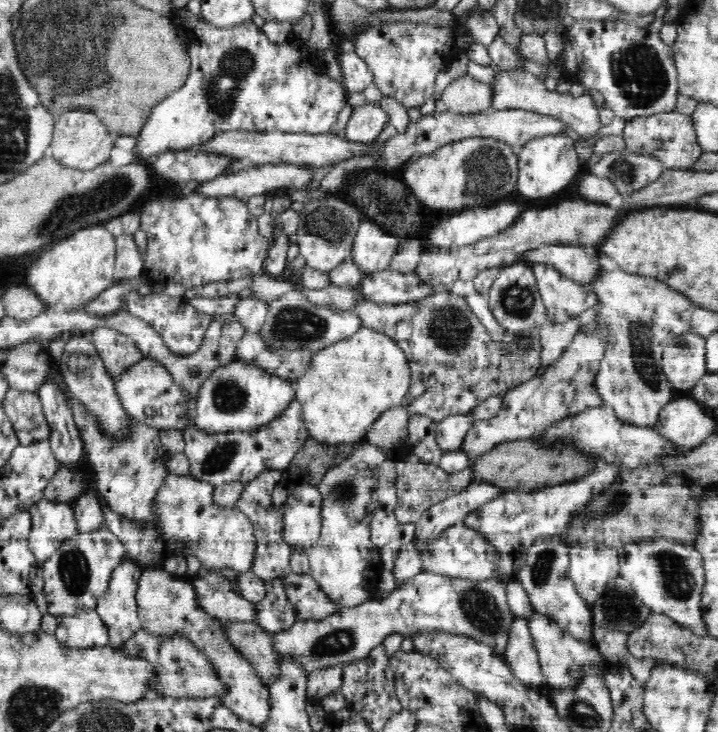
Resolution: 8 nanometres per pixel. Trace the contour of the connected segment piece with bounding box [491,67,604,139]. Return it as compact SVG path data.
M521 69L497 71L492 82L493 102L491 108L494 110L527 110L559 118L572 129L576 130L580 136L591 138L600 127L604 126L601 116L602 111L598 110L596 104L589 94L579 97L572 97L570 93L560 94L557 91L546 89L544 81L537 78L534 74Z

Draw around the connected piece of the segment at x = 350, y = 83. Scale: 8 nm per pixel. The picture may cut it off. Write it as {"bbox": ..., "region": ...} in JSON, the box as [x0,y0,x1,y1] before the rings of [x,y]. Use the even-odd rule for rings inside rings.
{"bbox":[337,51,373,94],"region":[[[354,51],[337,54],[340,68],[342,69],[342,83],[348,94],[362,92],[373,82],[371,68]]]}

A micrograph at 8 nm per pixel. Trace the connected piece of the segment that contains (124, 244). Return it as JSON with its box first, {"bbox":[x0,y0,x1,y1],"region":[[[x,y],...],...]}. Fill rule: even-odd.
{"bbox":[113,233,144,282],"region":[[[122,233],[115,237],[117,257],[115,258],[115,271],[113,278],[117,282],[135,279],[144,275],[144,257],[140,255],[135,244],[134,235]]]}

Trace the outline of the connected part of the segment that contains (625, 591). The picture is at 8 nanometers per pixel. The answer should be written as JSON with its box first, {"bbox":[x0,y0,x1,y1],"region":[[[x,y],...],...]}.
{"bbox":[590,576,653,634],"region":[[[620,576],[608,582],[590,609],[594,628],[622,630],[626,634],[636,633],[653,614],[642,599],[629,590],[627,580]]]}

